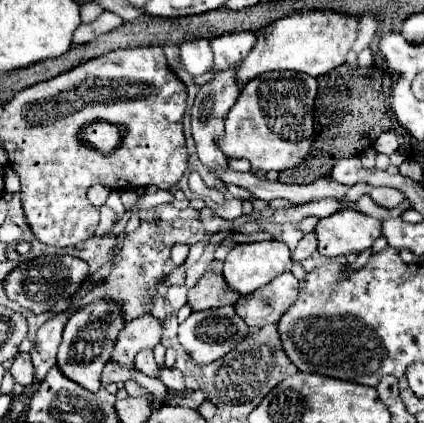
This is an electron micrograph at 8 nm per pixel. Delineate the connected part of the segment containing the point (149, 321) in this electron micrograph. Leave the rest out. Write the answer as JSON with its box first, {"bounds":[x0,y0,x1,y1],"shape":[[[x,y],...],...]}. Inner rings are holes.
{"bounds":[112,314,162,366],"shape":[[[150,314],[126,322],[116,338],[112,360],[116,360],[122,366],[132,364],[134,356],[142,348],[154,348],[160,342],[160,334],[162,334],[162,324]]]}

